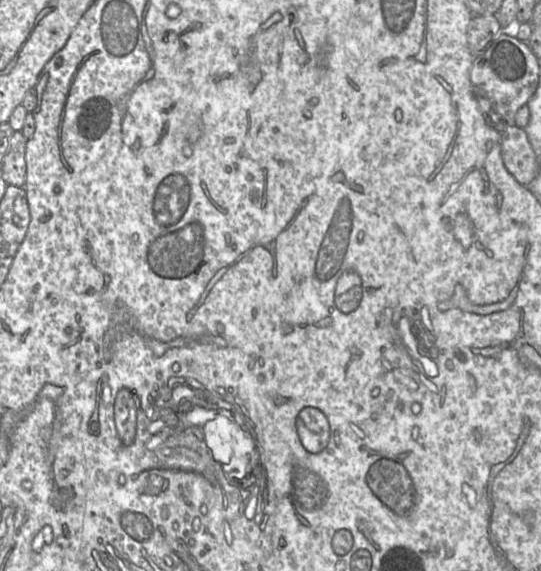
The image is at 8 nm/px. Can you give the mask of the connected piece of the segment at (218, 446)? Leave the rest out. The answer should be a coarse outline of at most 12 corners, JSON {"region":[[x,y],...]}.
{"region":[[218,416],[203,436],[213,458],[229,463],[233,454],[231,421]]}

